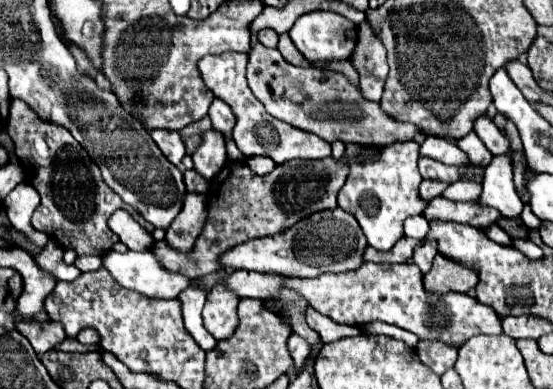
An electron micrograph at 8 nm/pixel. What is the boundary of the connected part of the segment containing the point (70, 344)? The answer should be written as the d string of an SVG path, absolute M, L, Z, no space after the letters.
M66 339L64 343L60 343L60 347L56 347L58 351L78 351L78 353L86 353L86 351L98 351L98 353L102 353L102 349L100 349L100 345L94 345L94 347L84 347L84 345L80 345L76 339Z

